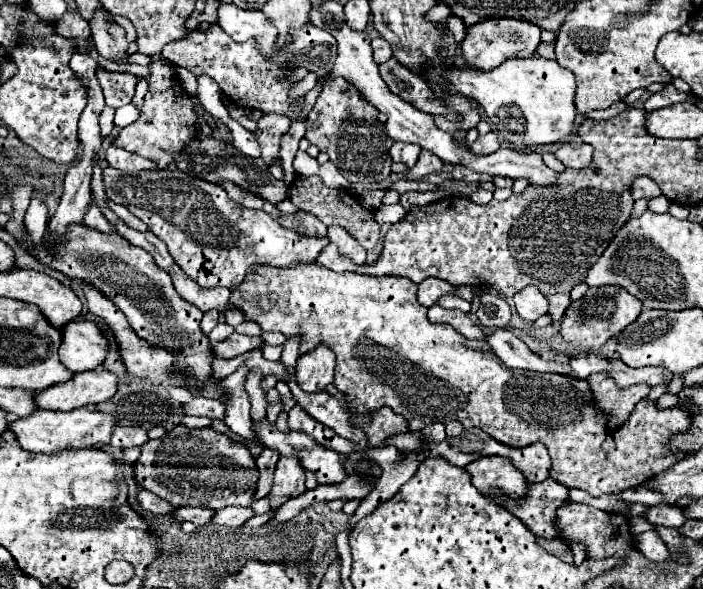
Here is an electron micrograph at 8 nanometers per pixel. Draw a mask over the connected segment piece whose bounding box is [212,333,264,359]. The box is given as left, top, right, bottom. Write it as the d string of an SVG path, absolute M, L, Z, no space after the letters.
M230 335L222 343L212 343L212 349L218 357L230 359L234 355L242 355L248 351L248 347L264 347L264 341L260 337L250 337L250 335Z

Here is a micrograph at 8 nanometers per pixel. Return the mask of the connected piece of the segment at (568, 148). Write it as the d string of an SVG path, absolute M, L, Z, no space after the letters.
M568 141L564 143L554 155L566 165L566 167L574 167L574 169L584 169L590 165L592 161L592 145L584 143L584 141Z

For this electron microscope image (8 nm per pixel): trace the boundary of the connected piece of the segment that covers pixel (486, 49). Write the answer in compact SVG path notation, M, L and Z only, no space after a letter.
M484 19L478 25L470 25L466 31L466 37L460 45L462 55L466 59L468 65L480 69L480 71L492 71L494 67L498 67L502 61L512 59L512 57L532 57L536 55L538 45L542 43L540 39L542 29L530 21L522 21L522 19Z

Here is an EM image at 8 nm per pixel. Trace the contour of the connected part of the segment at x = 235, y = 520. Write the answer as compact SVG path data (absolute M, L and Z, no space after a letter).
M224 507L214 513L212 523L216 525L226 525L226 527L240 527L244 525L250 517L254 517L250 507Z

